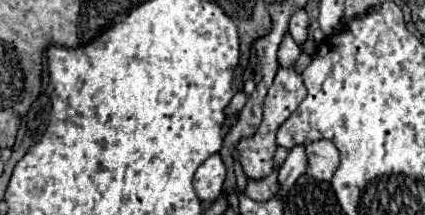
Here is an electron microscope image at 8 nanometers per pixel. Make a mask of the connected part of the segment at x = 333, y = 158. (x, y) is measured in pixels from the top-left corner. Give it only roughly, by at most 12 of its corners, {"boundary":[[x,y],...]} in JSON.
{"boundary":[[329,140],[307,144],[307,174],[329,182],[339,150]]}

